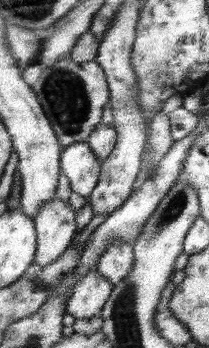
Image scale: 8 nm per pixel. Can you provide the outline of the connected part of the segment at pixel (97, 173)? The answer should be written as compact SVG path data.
M79 142L64 151L62 169L72 189L89 199L101 181L103 161L93 150L91 142Z

